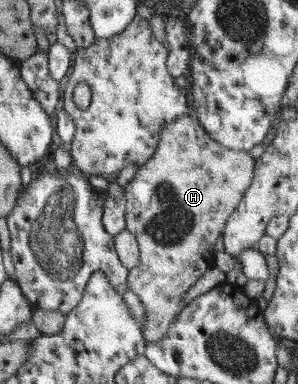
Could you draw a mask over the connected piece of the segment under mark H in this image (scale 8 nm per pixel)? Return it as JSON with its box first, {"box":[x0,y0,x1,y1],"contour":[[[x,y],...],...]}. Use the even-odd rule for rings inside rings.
{"box":[123,115,257,342],"contour":[[[184,115],[180,119],[176,119],[172,123],[165,126],[165,129],[161,133],[161,142],[157,147],[156,154],[148,163],[144,163],[142,167],[138,168],[136,177],[133,183],[130,183],[126,187],[125,195],[123,198],[123,206],[126,211],[127,217],[127,229],[136,235],[139,241],[139,247],[141,251],[140,265],[135,269],[129,271],[129,289],[140,296],[140,300],[147,306],[147,324],[142,327],[142,332],[147,341],[154,342],[163,339],[166,336],[166,332],[170,329],[172,321],[183,311],[186,305],[183,303],[184,295],[195,285],[198,281],[213,268],[214,263],[214,247],[218,243],[218,239],[223,237],[226,225],[229,222],[230,216],[236,211],[238,205],[240,205],[242,198],[245,197],[245,193],[249,190],[255,177],[255,169],[257,165],[257,159],[253,159],[247,151],[233,150],[229,147],[223,146],[215,139],[210,137],[203,125],[195,115]]]}

